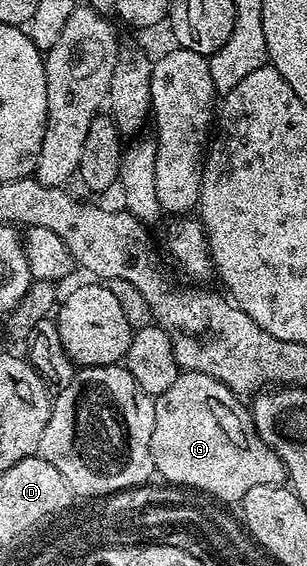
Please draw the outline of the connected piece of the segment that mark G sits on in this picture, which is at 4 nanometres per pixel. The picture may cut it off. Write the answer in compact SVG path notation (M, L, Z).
M181 371L175 385L153 400L155 425L151 433L151 453L156 474L161 474L166 484L204 493L225 505L240 504L247 489L255 489L255 485L284 484L287 476L283 461L259 437L250 408L241 403L244 402L231 389L227 389L227 385L209 375Z

